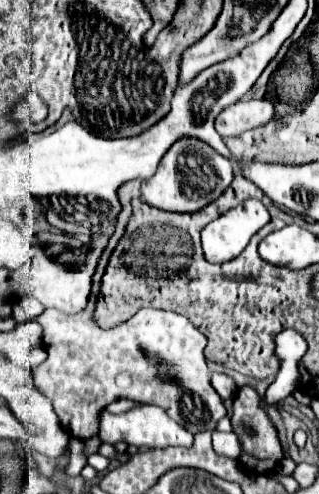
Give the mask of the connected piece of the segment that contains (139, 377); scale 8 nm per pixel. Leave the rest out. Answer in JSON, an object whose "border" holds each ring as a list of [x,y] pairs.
{"border":[[[53,308],[45,309],[45,312],[37,318],[37,322],[41,325],[43,330],[42,344],[47,346],[47,360],[39,366],[33,368],[33,378],[35,378],[35,386],[39,386],[39,390],[43,394],[47,394],[47,398],[51,398],[53,402],[53,408],[63,424],[65,430],[69,430],[73,436],[81,438],[81,440],[87,440],[89,436],[93,436],[97,432],[97,418],[99,418],[99,410],[103,410],[107,404],[111,404],[113,400],[119,400],[119,398],[129,398],[129,400],[143,400],[143,402],[151,402],[151,404],[159,404],[167,410],[167,414],[181,426],[189,426],[185,430],[189,430],[191,434],[197,434],[197,432],[205,432],[205,430],[215,430],[217,428],[217,422],[227,414],[225,406],[223,406],[223,400],[221,396],[217,394],[217,390],[211,386],[211,376],[209,376],[209,368],[207,368],[207,360],[205,360],[205,346],[207,346],[207,338],[205,334],[201,334],[189,318],[177,314],[177,312],[167,312],[167,310],[155,310],[155,308],[141,308],[135,316],[131,316],[127,322],[123,322],[121,326],[115,326],[111,330],[103,330],[99,326],[95,326],[95,322],[91,320],[91,308],[85,308],[77,314],[65,314],[65,312],[59,312],[59,310],[53,310]]]}

